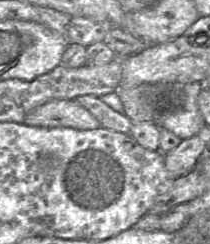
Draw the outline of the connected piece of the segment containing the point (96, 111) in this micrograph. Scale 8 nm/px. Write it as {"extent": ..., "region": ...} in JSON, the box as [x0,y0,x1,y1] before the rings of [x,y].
{"extent":[74,95,132,134],"region":[[[83,95],[74,99],[85,110],[90,112],[100,123],[100,128],[116,131],[123,134],[129,134],[132,126],[124,113],[118,113],[106,105],[100,98]]]}

